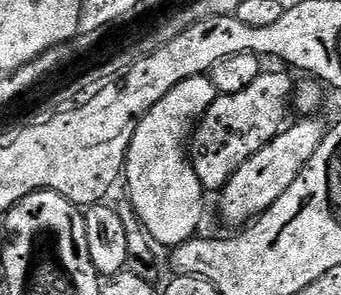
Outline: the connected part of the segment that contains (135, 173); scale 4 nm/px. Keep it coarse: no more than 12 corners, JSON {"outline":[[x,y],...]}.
{"outline":[[182,81],[136,130],[126,183],[165,249],[193,238],[206,192],[189,143],[218,92]]}

